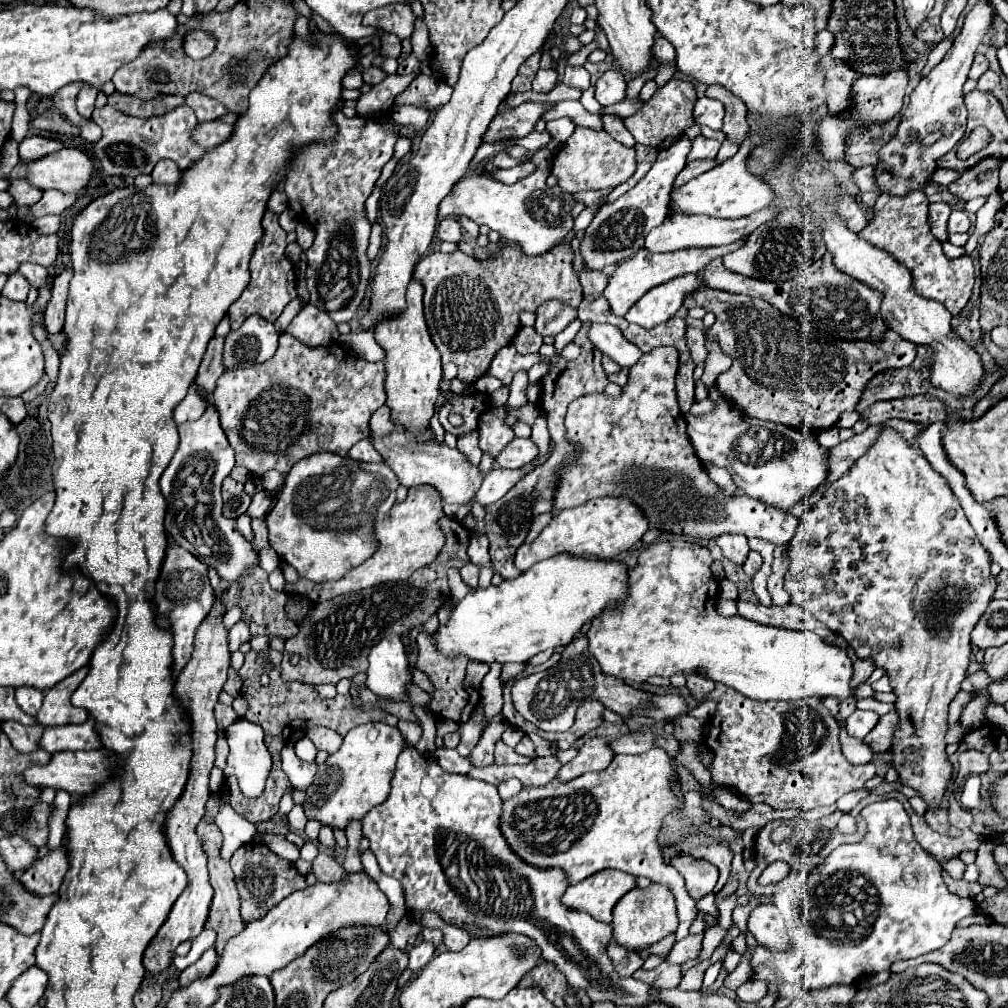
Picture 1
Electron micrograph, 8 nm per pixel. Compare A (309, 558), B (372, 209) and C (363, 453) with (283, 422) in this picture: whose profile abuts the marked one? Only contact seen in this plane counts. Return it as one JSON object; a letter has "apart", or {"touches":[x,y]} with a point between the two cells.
{"A":{"touches":[314,454]},"B":"apart","C":{"touches":[354,444]}}

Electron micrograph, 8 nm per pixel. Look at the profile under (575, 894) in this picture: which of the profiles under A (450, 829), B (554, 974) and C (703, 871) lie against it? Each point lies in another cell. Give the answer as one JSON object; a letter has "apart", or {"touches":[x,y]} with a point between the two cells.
{"A":{"touches":[581,909]},"B":"apart","C":"apart"}

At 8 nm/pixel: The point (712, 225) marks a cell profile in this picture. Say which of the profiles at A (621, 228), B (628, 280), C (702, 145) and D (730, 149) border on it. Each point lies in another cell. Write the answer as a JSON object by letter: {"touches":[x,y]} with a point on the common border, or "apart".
{"A":{"touches":[653,228]},"B":{"touches":[693,247]},"C":"apart","D":"apart"}

